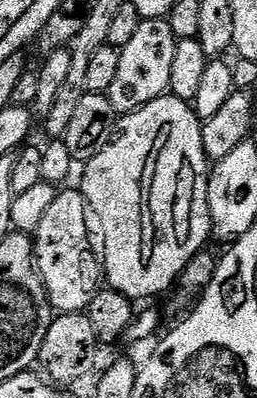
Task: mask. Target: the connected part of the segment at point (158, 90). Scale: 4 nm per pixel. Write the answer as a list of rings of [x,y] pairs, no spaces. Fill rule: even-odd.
[[[169,18],[143,19],[128,45],[119,50],[116,77],[108,92],[115,113],[119,116],[129,115],[169,92],[172,60],[176,57],[178,40]]]

